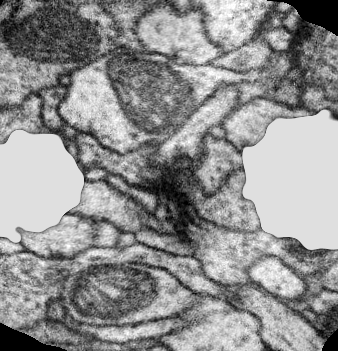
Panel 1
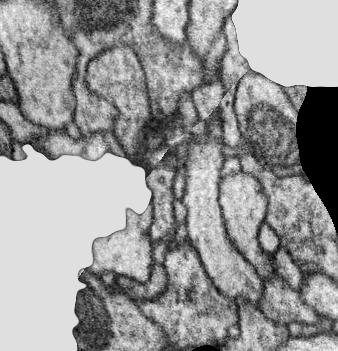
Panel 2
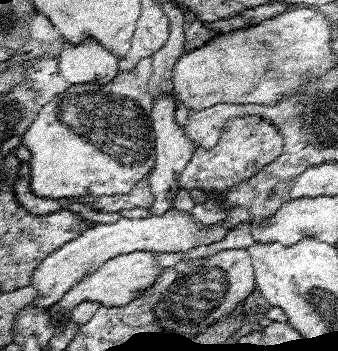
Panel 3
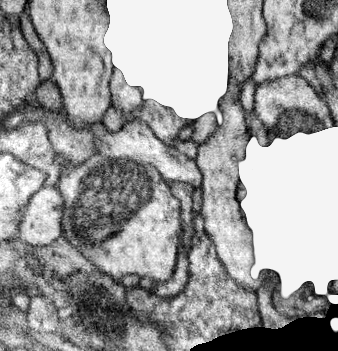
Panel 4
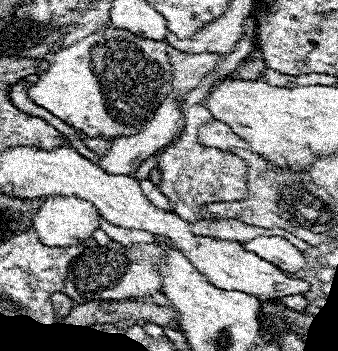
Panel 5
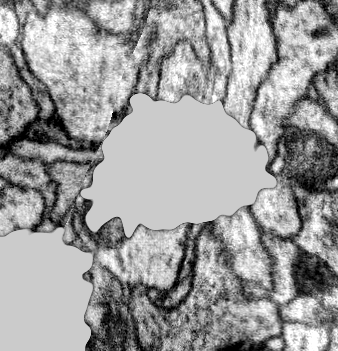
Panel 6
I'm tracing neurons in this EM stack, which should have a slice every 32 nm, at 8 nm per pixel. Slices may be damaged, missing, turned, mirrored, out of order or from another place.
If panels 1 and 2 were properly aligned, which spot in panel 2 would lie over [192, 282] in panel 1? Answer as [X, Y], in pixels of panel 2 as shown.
[218, 92]

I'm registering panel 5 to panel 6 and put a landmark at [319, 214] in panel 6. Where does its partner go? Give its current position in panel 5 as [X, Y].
[49, 267]

